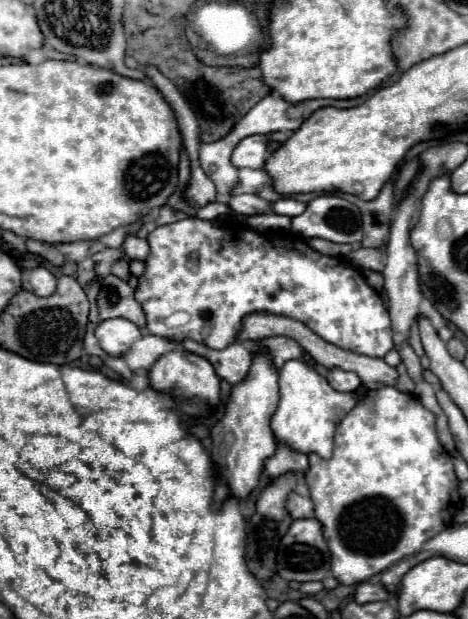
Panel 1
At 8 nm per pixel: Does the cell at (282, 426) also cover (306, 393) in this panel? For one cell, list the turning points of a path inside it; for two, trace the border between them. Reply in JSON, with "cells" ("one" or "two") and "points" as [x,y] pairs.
{"cells":"one","points":[[279,421]]}

